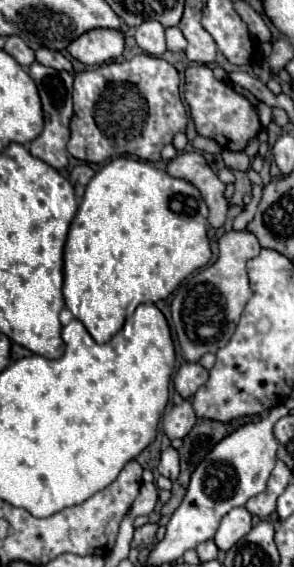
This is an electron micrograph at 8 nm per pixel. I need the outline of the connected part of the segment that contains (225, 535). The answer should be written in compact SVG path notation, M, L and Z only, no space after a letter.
M236 507L222 517L218 531L214 535L214 543L220 551L228 551L250 529L252 529L252 515L244 507Z

